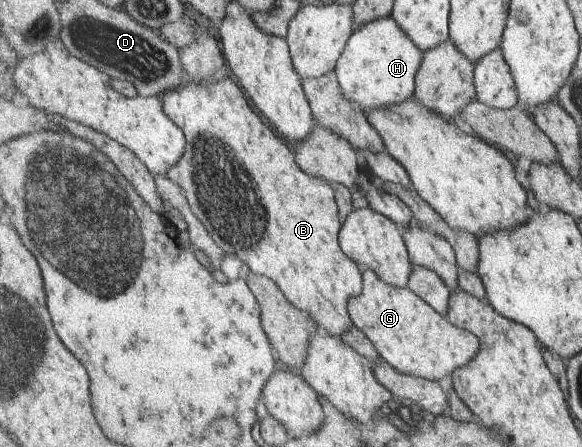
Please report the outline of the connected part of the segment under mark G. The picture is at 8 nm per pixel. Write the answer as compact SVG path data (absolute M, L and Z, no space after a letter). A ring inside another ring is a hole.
M367 266L362 269L363 292L350 298L348 311L354 325L369 337L380 356L391 366L408 375L441 382L471 362L479 352L480 338L470 330L455 326L409 286L393 286L376 270Z

